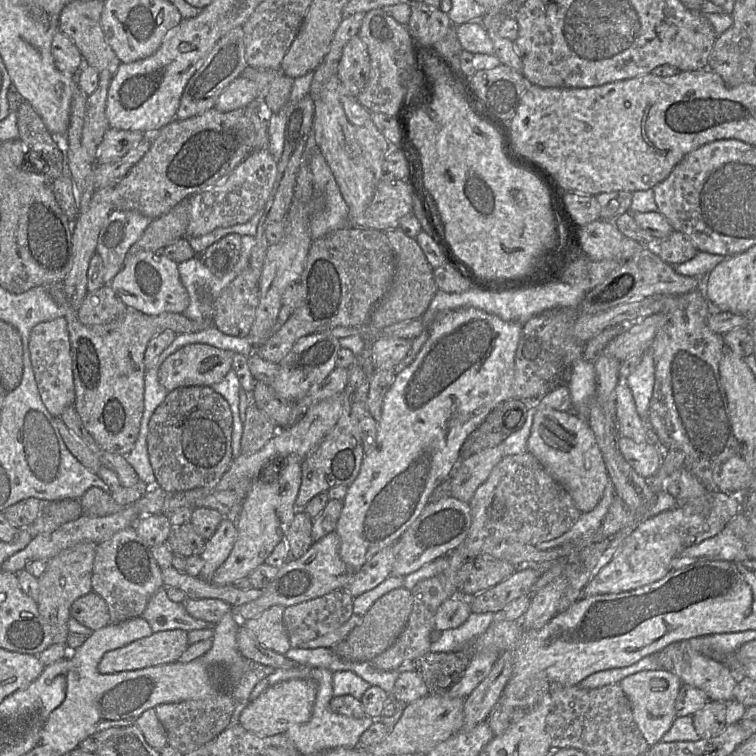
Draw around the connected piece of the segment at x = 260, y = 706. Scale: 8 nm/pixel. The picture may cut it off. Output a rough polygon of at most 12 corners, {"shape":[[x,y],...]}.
{"shape":[[290,679],[247,704],[239,724],[259,737],[310,720],[317,686]]}

